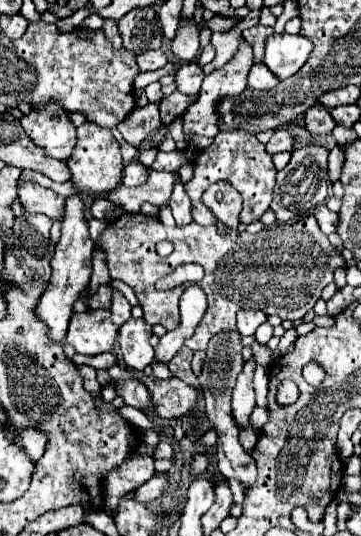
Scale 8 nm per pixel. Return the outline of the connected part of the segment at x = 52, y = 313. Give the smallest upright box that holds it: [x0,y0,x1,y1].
[35,194,93,342]

